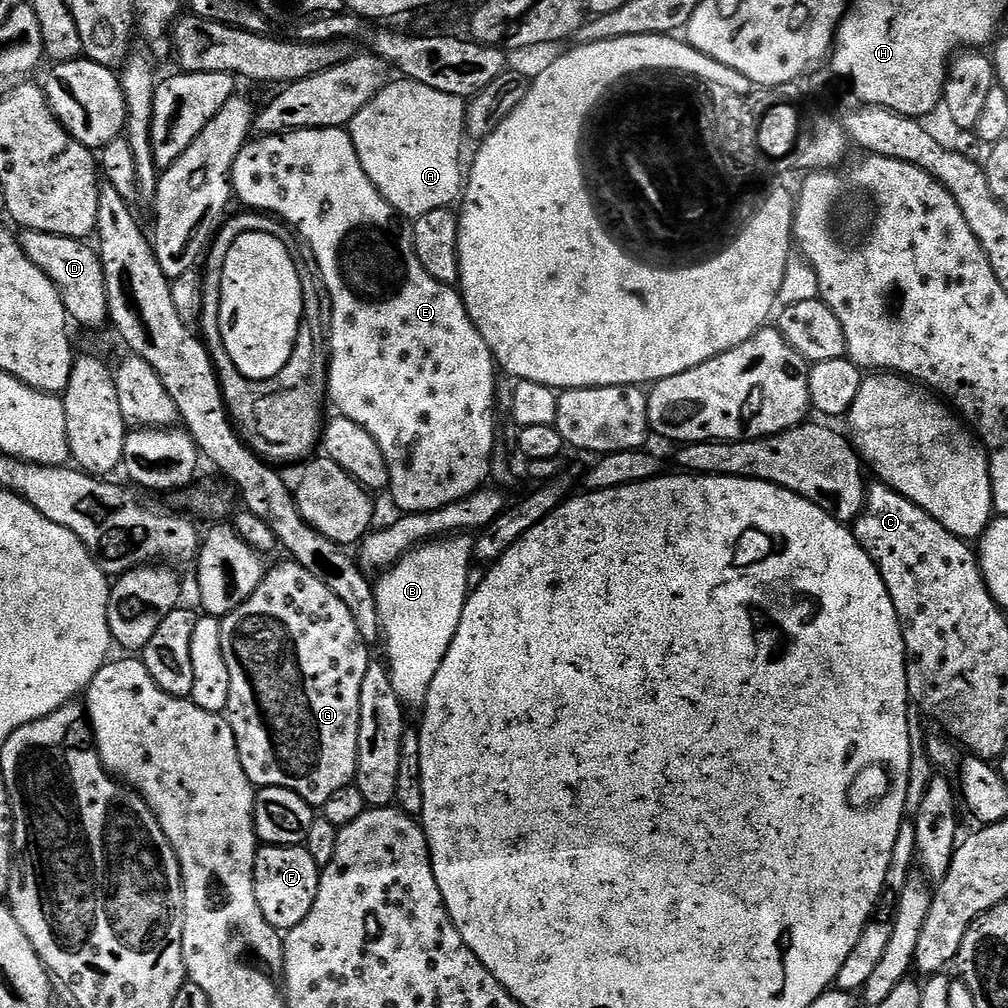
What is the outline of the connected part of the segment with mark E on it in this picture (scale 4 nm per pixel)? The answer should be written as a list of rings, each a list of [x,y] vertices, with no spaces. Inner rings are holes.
[[[303,128],[297,132],[284,132],[281,136],[263,136],[255,142],[245,144],[244,148],[238,154],[238,158],[232,167],[232,190],[237,201],[241,200],[248,210],[255,210],[257,213],[267,213],[279,218],[289,228],[293,229],[301,241],[306,245],[307,251],[310,253],[311,259],[314,261],[315,267],[320,267],[320,276],[324,279],[324,284],[328,287],[328,296],[332,299],[332,332],[330,328],[330,367],[328,369],[328,395],[331,403],[336,403],[335,411],[339,415],[350,418],[354,422],[358,422],[358,426],[362,426],[362,430],[366,430],[366,434],[370,434],[370,438],[374,438],[374,442],[378,442],[378,450],[382,450],[382,458],[386,458],[388,463],[388,486],[387,491],[392,492],[392,500],[401,509],[404,514],[414,512],[433,512],[442,506],[452,504],[455,500],[464,500],[471,492],[478,492],[485,487],[486,481],[489,479],[492,470],[492,453],[498,443],[496,437],[496,412],[498,413],[498,383],[496,384],[496,372],[498,373],[498,365],[492,358],[490,346],[486,346],[486,342],[482,338],[482,334],[478,334],[478,330],[474,326],[474,322],[470,318],[470,314],[466,310],[464,300],[460,297],[459,291],[451,284],[443,284],[434,278],[430,278],[430,274],[426,274],[426,266],[422,266],[422,262],[418,262],[418,254],[414,250],[414,238],[412,237],[411,227],[398,215],[387,200],[380,196],[379,190],[374,186],[374,182],[370,182],[370,178],[366,174],[366,170],[362,170],[362,162],[358,162],[358,150],[354,150],[354,142],[352,141],[351,131],[344,128]]]

